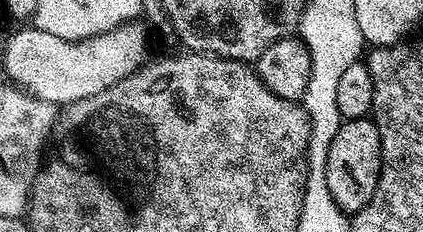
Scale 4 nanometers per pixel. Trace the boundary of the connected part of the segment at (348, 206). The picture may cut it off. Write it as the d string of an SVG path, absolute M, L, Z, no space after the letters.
M365 116L343 121L336 131L336 139L332 139L332 147L328 147L326 163L328 191L332 193L332 199L343 213L347 215L359 213L369 203L376 191L381 170L380 131L375 127L373 120Z

